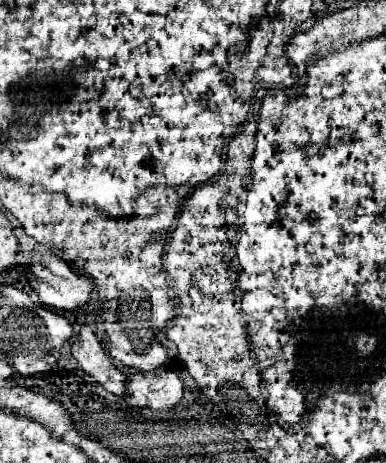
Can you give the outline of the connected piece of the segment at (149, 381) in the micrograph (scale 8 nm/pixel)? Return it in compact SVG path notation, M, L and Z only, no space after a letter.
M175 371L135 373L125 381L123 397L131 407L171 409L183 397L183 381Z

